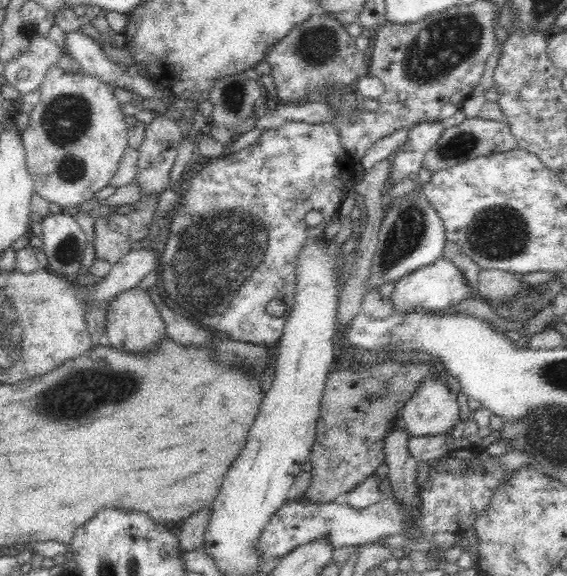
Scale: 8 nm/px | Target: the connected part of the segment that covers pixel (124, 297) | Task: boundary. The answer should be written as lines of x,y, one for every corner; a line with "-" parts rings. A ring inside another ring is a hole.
138,286
127,290
116,295
108,304
105,334
112,347
130,353
142,353
144,349
152,349
152,345
159,345
164,338
168,338
168,335
158,307
152,302
147,291

